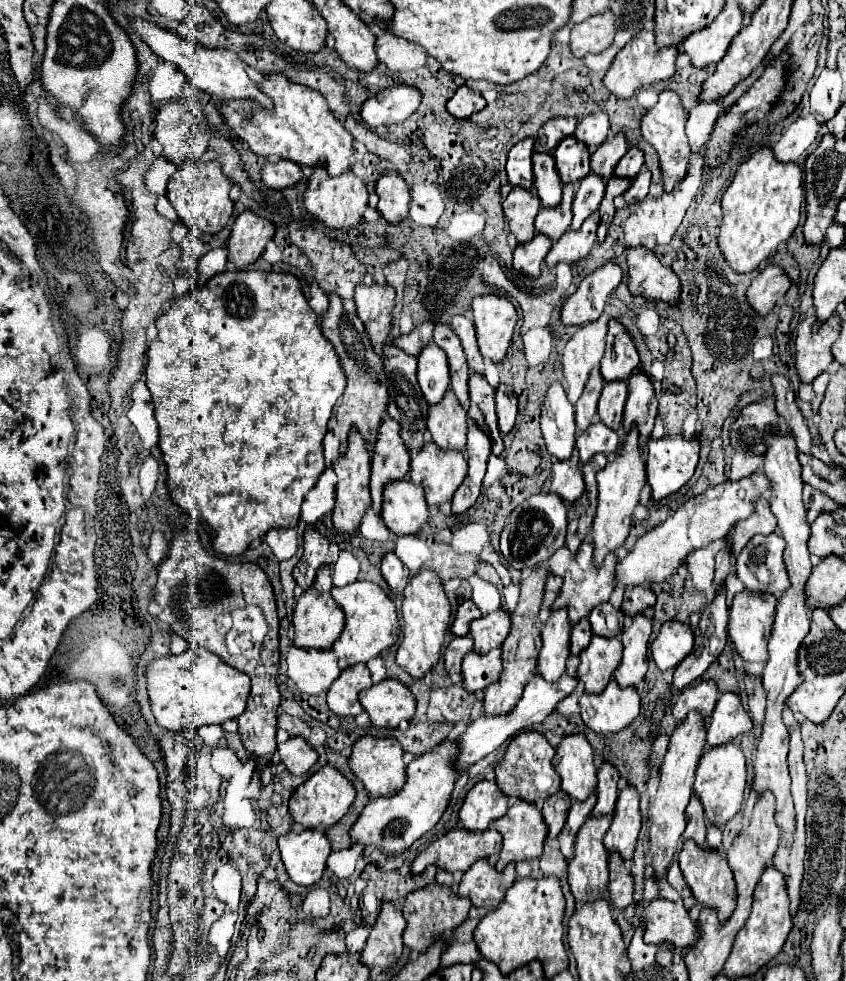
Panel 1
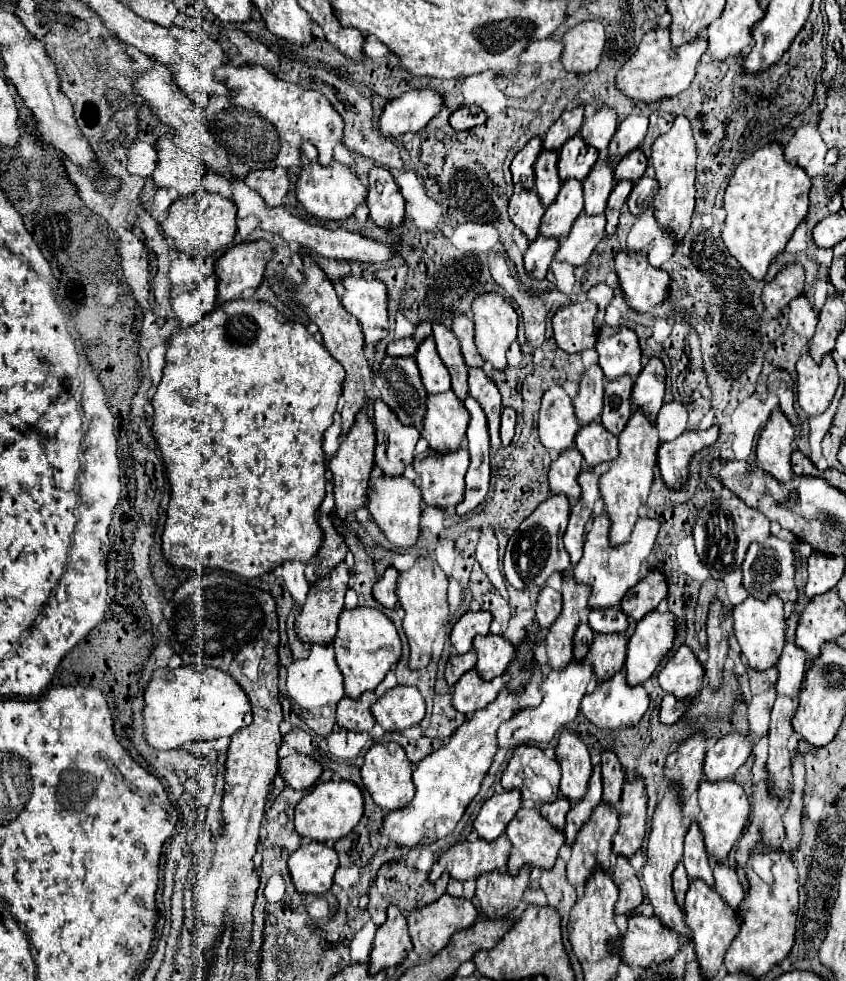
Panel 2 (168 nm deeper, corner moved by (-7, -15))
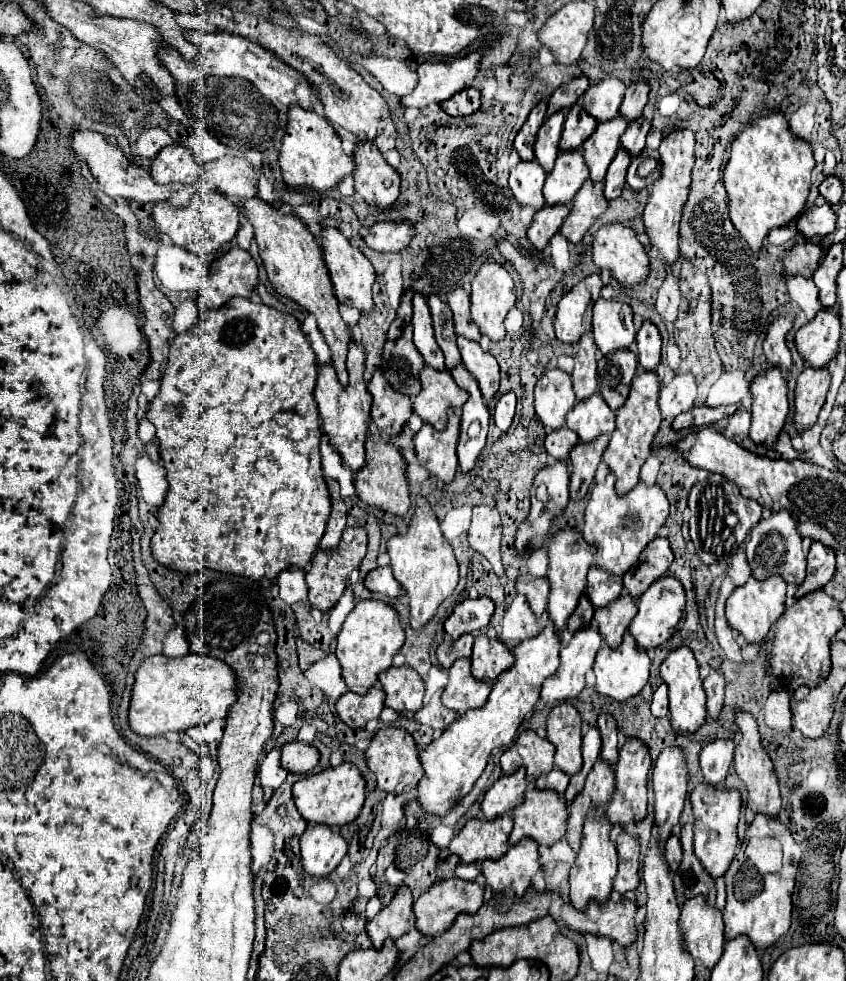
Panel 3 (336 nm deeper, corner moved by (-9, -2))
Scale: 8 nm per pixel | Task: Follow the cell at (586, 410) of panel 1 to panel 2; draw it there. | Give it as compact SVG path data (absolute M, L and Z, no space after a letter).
M599 365L583 371L581 381L579 381L579 393L573 399L575 415L577 415L581 425L587 425L601 415L601 409L603 409L603 381L605 381L605 375L603 375Z

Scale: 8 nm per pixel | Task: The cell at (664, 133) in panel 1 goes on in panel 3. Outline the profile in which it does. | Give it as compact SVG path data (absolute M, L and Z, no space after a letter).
M679 128L679 130L669 132L667 136L663 136L663 142L659 146L661 180L657 180L653 184L653 192L651 192L649 202L645 206L645 212L643 212L647 236L651 238L651 244L659 248L665 264L673 264L679 258L679 248L677 248L679 220L681 220L681 212L683 212L683 206L689 196L689 186L691 186L691 170L695 164L693 148L695 148L695 134L691 130Z

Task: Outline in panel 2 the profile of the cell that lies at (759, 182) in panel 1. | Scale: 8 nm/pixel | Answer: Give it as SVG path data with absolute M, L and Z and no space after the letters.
M769 143L757 149L737 165L725 189L727 219L723 227L723 241L729 253L735 255L755 281L765 277L769 263L785 249L789 237L807 215L809 189L809 175L801 167L791 167L783 159L779 143Z

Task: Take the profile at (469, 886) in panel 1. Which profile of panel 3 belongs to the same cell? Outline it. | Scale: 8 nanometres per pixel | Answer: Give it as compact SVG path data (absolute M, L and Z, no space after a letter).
M529 838L521 840L517 846L511 846L503 858L483 862L483 876L495 894L513 890L521 898L521 894L525 894L525 890L531 886L531 878L537 872L537 842Z

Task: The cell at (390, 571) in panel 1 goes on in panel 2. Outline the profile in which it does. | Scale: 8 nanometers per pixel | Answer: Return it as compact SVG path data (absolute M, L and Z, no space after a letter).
M389 567L383 573L383 577L373 585L373 597L387 609L395 609L395 605L397 605L397 595L395 595L397 577L399 577L399 573L393 567Z

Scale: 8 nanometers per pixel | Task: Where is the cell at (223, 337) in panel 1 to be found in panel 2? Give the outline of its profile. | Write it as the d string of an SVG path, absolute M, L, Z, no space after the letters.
M237 299L223 303L211 313L207 313L199 323L189 329L179 329L167 349L167 365L163 369L163 379L157 385L157 391L151 399L153 405L153 427L151 433L161 449L161 457L167 467L167 479L171 487L171 501L167 505L167 521L163 531L163 555L171 567L193 570L201 573L205 569L223 569L245 579L261 577L285 561L307 563L317 555L323 531L317 523L317 509L325 497L325 455L321 449L321 439L325 429L333 423L333 413L341 397L343 367L329 355L329 351L313 339L313 335L301 323L289 323L279 311L263 301L245 301Z

